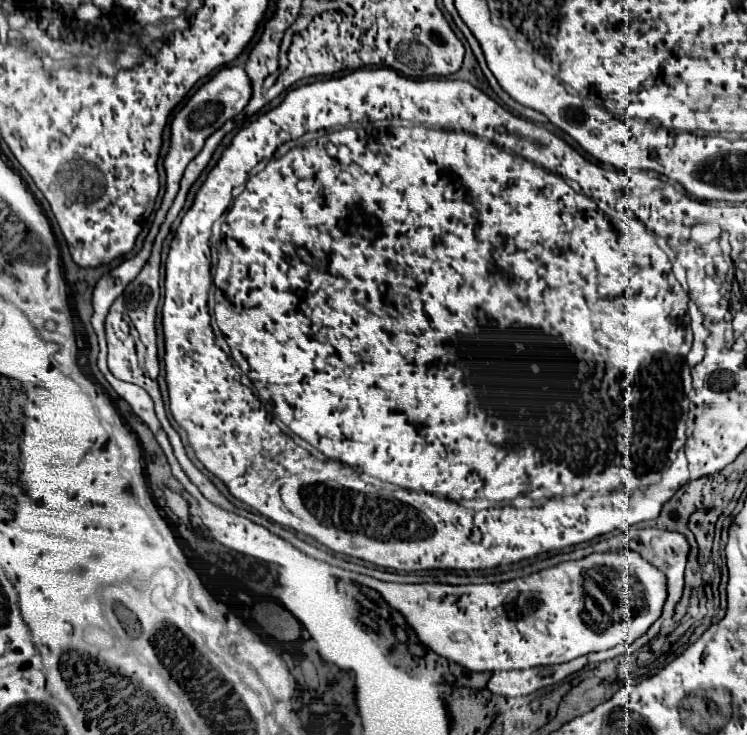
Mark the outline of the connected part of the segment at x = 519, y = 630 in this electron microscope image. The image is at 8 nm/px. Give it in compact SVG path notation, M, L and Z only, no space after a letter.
M594 553L578 561L566 561L556 567L534 573L526 579L488 585L402 585L384 583L368 575L352 573L352 581L376 589L406 621L414 627L418 639L438 655L456 661L468 671L506 671L530 669L538 665L556 665L572 661L592 651L612 649L620 643L632 645L660 617L666 601L664 575L644 561L638 553Z

